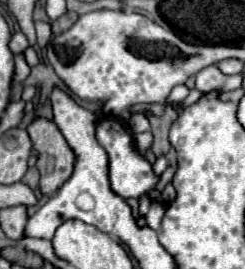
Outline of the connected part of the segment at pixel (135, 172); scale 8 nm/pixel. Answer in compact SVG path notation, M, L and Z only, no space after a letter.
M105 116L99 120L97 124L97 142L105 148L107 156L109 156L109 184L111 190L121 196L121 198L136 198L139 200L139 213L145 216L152 205L152 201L148 197L149 190L157 186L157 176L151 170L151 164L133 148L133 136L131 132L125 128L123 122L119 122L115 116Z

